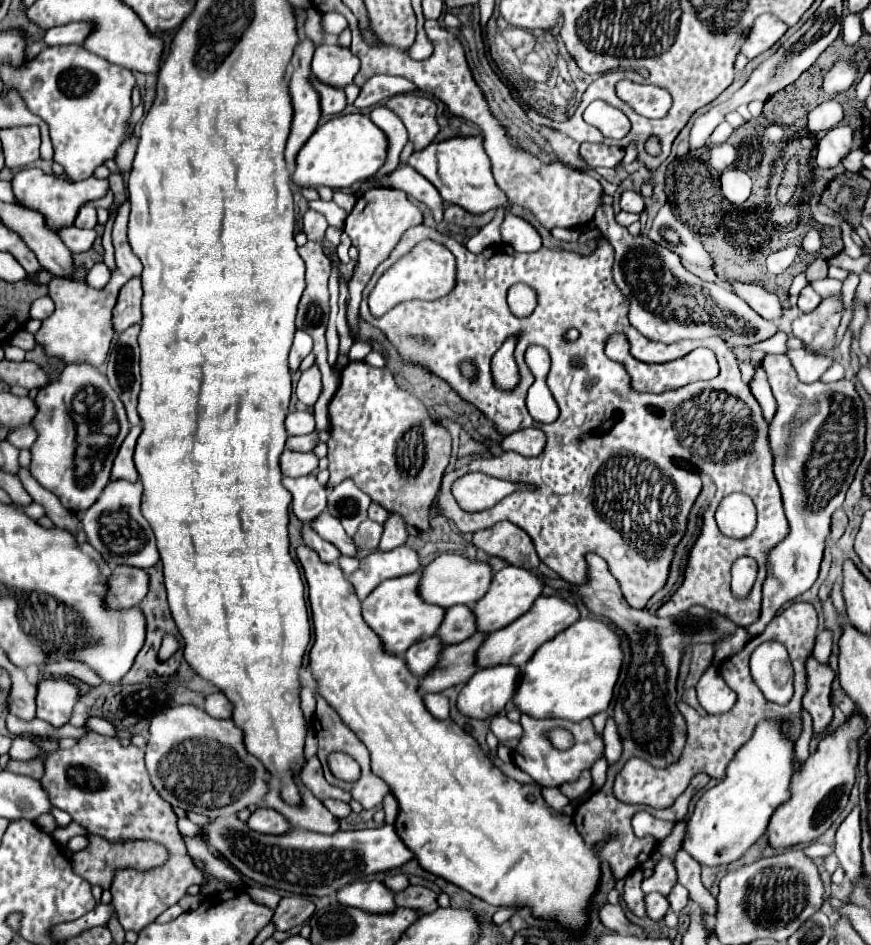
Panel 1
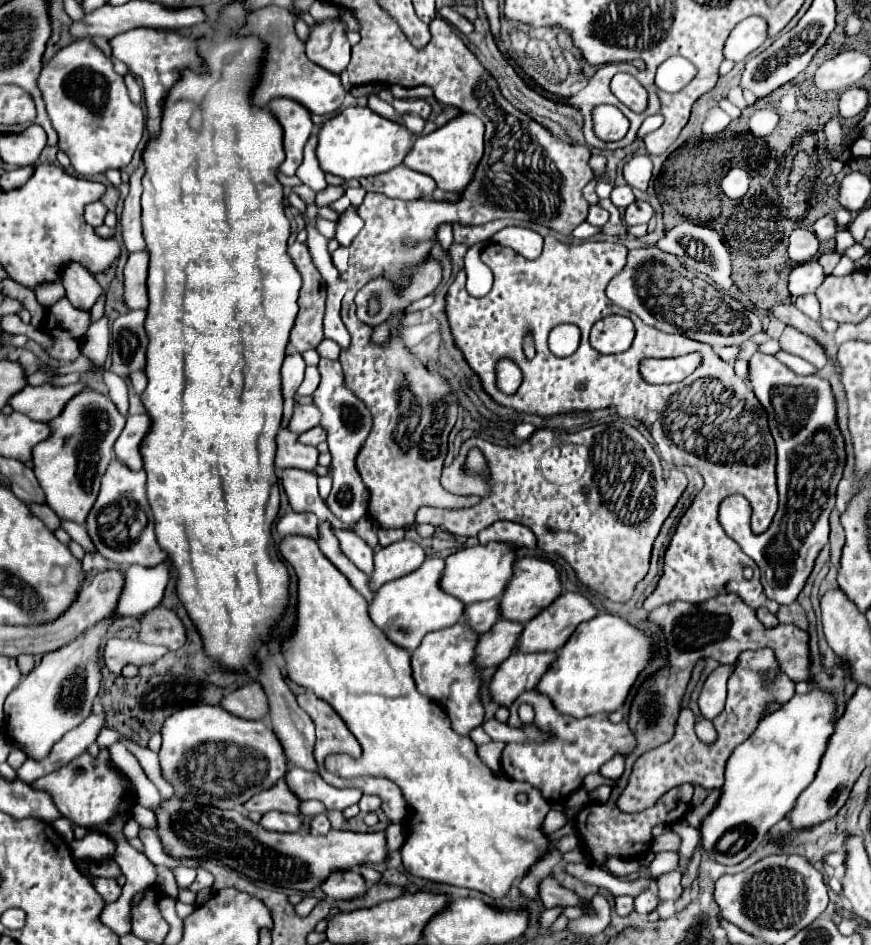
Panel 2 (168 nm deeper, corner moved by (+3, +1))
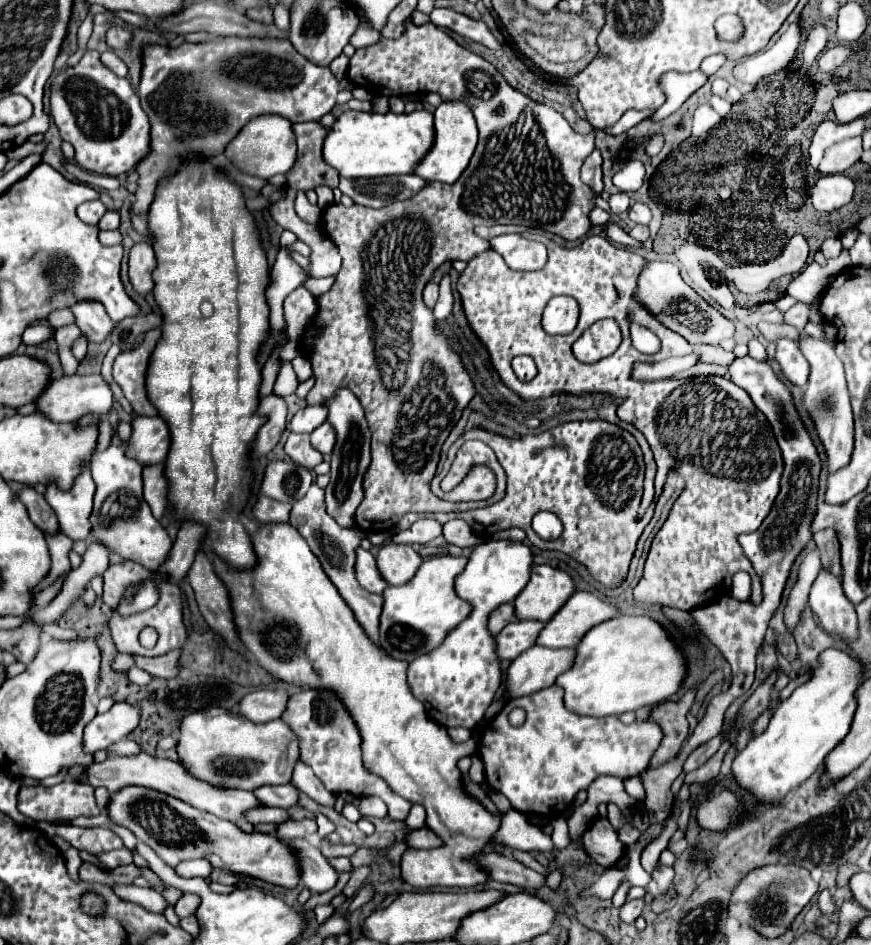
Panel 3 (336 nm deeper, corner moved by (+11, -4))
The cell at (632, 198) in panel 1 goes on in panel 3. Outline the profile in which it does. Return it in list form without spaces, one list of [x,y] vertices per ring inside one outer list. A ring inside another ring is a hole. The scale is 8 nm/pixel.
[[[618,192],[618,194],[610,196],[608,204],[610,204],[610,210],[612,210],[614,214],[622,214],[622,212],[628,210],[628,206],[630,206],[630,198],[628,198],[628,194]]]

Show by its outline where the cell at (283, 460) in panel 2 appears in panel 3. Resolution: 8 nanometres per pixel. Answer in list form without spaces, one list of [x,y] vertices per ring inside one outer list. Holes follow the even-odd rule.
[[[290,434],[284,450],[290,460],[308,470],[312,470],[316,464],[322,462],[322,454],[310,444],[310,434]]]

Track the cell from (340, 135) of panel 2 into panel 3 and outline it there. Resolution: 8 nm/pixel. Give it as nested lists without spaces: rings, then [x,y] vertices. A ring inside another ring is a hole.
[[[348,110],[342,116],[338,116],[338,120],[334,122],[332,132],[326,136],[324,140],[324,160],[334,166],[338,170],[340,176],[346,178],[374,178],[374,176],[392,176],[392,174],[414,174],[414,168],[418,166],[418,160],[422,160],[422,156],[426,156],[426,152],[430,152],[430,144],[434,144],[434,116],[430,110],[414,110],[410,114],[394,114],[394,112],[386,112],[386,114],[378,114],[378,112],[354,112]]]

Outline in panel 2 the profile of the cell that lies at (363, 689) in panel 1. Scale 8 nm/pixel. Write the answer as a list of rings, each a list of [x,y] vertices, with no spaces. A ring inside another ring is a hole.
[[[286,537],[280,545],[280,551],[298,575],[296,633],[282,642],[288,677],[294,683],[314,691],[322,701],[330,703],[330,707],[334,707],[334,711],[346,721],[346,727],[362,745],[362,757],[354,761],[354,767],[347,767],[346,754],[328,756],[325,766],[330,773],[342,778],[382,775],[400,787],[408,803],[408,815],[402,821],[406,841],[400,849],[406,871],[422,879],[466,887],[492,899],[502,899],[512,883],[524,877],[530,867],[550,849],[558,849],[560,853],[573,850],[578,845],[576,835],[550,841],[550,837],[542,831],[544,817],[552,808],[551,803],[542,799],[542,793],[536,787],[530,787],[530,783],[492,773],[492,769],[478,757],[472,739],[456,735],[450,727],[446,711],[432,699],[426,699],[418,693],[412,679],[410,653],[390,643],[390,639],[386,639],[386,635],[370,621],[368,601],[322,555],[318,543],[308,537]],[[520,791],[528,793],[526,805],[516,801]]]

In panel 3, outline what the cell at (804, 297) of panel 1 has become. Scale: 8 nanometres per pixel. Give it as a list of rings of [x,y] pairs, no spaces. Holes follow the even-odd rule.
[[[800,302],[800,304],[792,306],[788,312],[784,312],[784,322],[790,326],[796,326],[796,328],[804,328],[808,322],[808,314],[810,314],[808,304]]]

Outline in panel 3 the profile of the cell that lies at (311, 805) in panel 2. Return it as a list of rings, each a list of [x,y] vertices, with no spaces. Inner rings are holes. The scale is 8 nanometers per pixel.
[[[260,806],[260,808],[252,808],[246,816],[244,816],[244,820],[246,822],[250,822],[250,824],[264,824],[264,822],[276,822],[276,824],[280,824],[280,822],[286,822],[288,820],[288,814],[286,814],[286,810],[282,810],[282,808],[268,808],[268,806]]]

